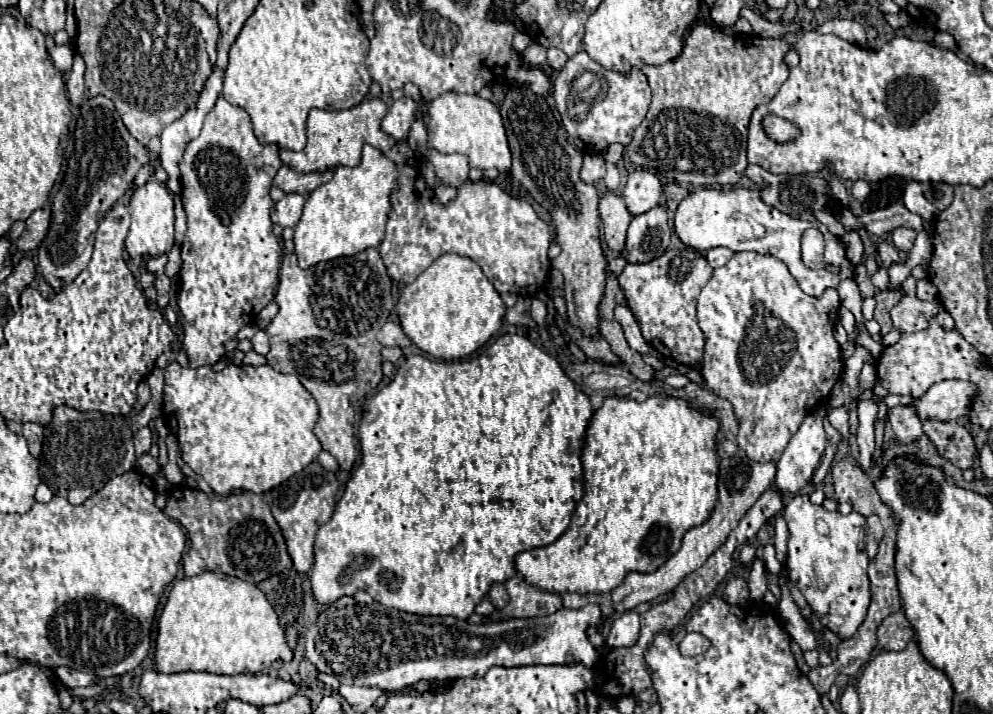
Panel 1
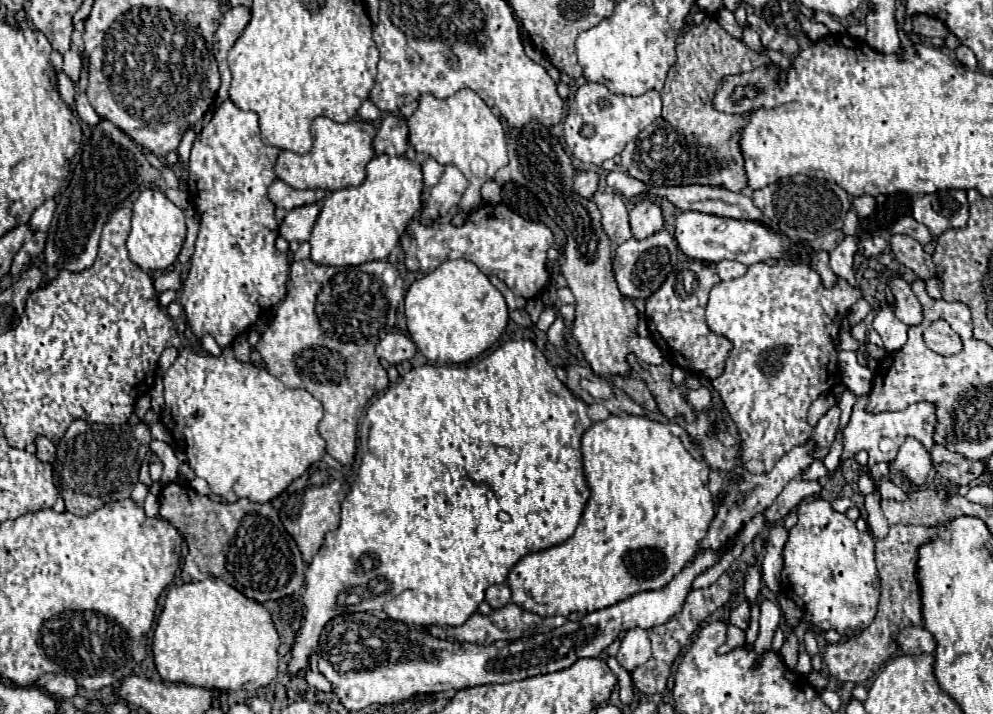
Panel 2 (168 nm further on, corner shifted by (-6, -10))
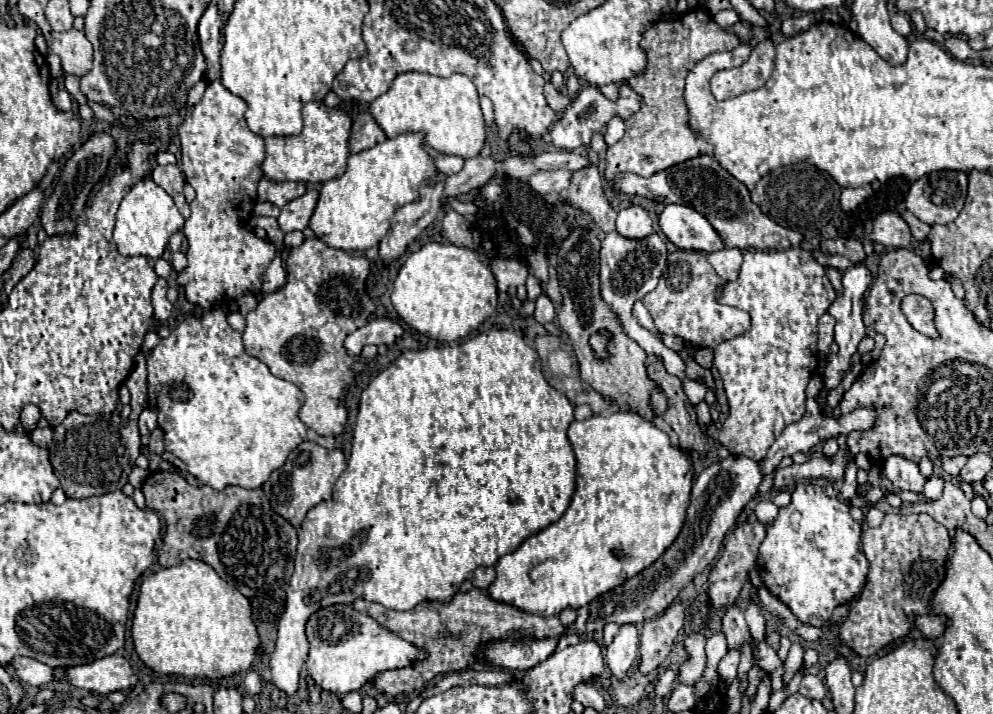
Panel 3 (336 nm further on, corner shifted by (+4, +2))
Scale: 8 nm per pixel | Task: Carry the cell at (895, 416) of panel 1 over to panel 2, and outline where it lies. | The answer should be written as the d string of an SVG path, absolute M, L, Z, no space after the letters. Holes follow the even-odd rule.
M908 438L900 446L900 452L892 466L898 472L902 472L902 478L908 480L910 484L924 486L928 472L932 470L932 460L930 460L930 454L926 452L926 448L918 440Z

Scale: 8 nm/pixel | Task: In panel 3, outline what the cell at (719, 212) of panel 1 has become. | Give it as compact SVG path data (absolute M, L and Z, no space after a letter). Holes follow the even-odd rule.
M668 204L658 220L666 238L682 250L714 252L724 248L724 240L718 230L694 208L682 204Z

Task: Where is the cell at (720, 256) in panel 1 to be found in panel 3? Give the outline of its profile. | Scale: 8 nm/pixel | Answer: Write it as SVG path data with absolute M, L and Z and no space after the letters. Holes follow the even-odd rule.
M724 248L708 254L708 262L722 280L736 280L742 266L742 252L738 248Z

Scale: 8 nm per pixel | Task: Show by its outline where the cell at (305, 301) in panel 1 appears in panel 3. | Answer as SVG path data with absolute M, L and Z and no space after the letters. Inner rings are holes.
M318 238L304 240L300 246L292 248L286 258L286 284L264 296L256 310L246 316L246 330L242 334L246 352L264 362L274 376L294 382L306 394L306 402L298 416L320 436L340 436L346 426L348 412L344 406L344 394L358 376L352 366L360 362L360 358L346 352L344 338L362 328L368 322L368 316L376 310L366 288L370 272L370 260L364 256L352 256L350 252L328 248Z

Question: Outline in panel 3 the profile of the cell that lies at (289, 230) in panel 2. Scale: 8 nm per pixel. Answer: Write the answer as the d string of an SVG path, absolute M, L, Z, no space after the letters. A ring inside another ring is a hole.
M308 190L304 196L288 202L282 206L280 216L278 216L278 226L282 232L292 232L292 230L304 230L308 226L308 220L316 208L318 202L318 192Z

